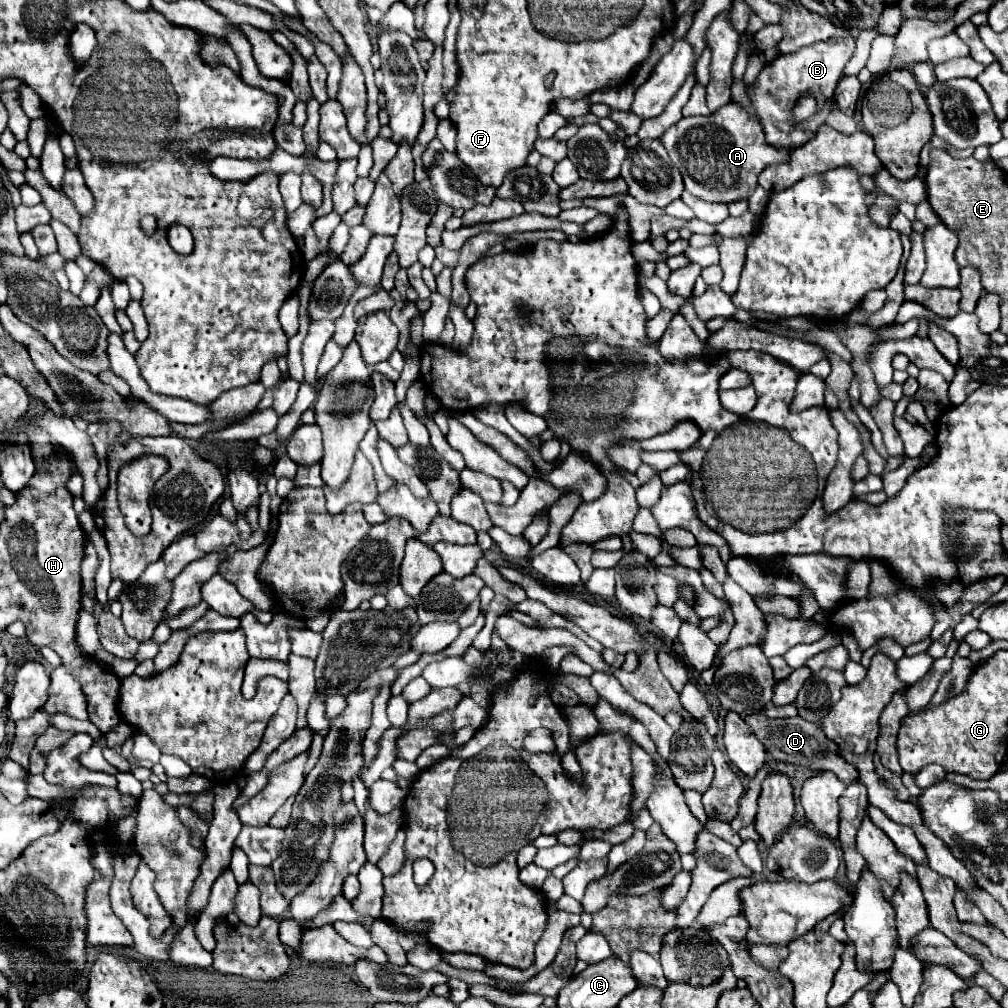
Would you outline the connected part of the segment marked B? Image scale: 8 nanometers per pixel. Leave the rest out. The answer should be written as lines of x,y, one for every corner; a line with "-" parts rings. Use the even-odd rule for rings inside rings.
837,38
837,40
827,40
827,42
813,44
813,46
805,46
803,50
797,50
793,54
781,54
777,60
773,60
773,64
765,64
765,68
761,70
761,74
757,76
757,80
753,82
753,86
747,92
755,104
759,120
763,124
765,140
773,148
791,148
793,150
817,134
819,126
825,124
825,118
829,116
829,112
833,108
833,102
831,102
833,92
837,88
839,78
843,76
845,64
853,56
853,50
855,50
853,38
849,38
849,40
-
799,92
811,92
811,96
827,96
827,102
821,104
819,112
811,120
807,120
807,124
803,124
803,128
793,128
789,110
791,110
791,104
795,104
795,96
799,96

